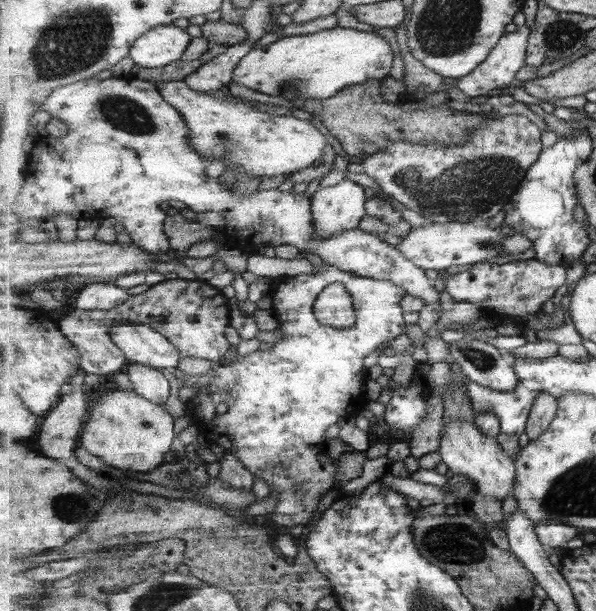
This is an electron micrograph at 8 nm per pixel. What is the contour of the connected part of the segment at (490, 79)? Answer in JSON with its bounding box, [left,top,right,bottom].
[455,24,532,97]

